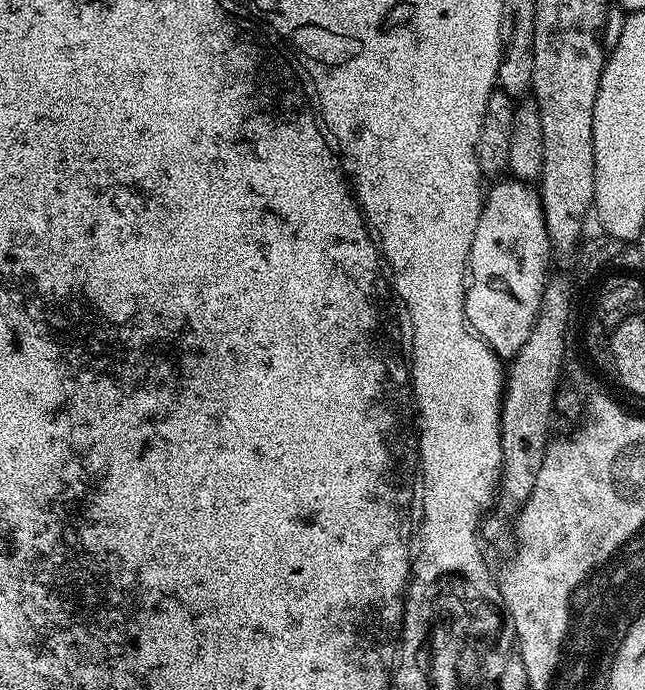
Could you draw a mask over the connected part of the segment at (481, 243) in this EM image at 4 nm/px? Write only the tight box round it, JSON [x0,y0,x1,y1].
[464,178,554,358]

